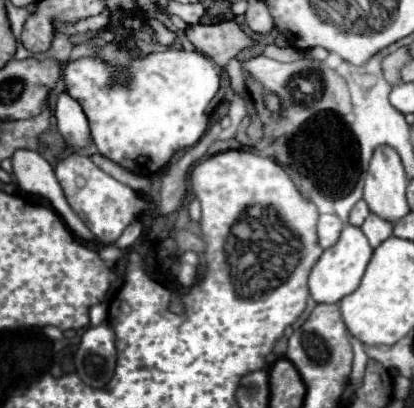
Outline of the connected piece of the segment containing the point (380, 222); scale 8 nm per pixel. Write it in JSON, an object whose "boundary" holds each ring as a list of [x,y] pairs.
{"boundary":[[[371,213],[371,215],[367,217],[367,221],[361,225],[361,229],[363,229],[363,233],[367,235],[367,239],[369,239],[369,243],[371,243],[373,247],[381,245],[387,237],[393,235],[393,223],[387,221],[387,219],[381,219],[381,217],[375,215],[375,213]]]}

